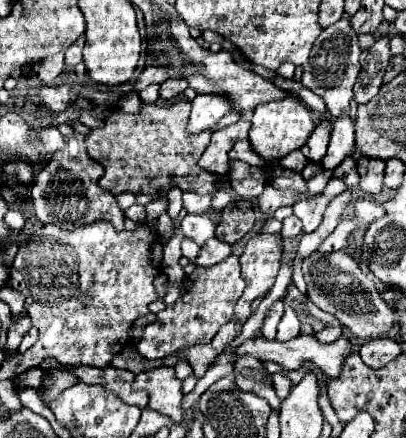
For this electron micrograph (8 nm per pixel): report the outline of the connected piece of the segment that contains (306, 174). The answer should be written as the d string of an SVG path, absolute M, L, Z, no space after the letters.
M309 163L301 175L311 193L321 193L325 189L327 181L333 177L333 171L325 171L319 163Z

